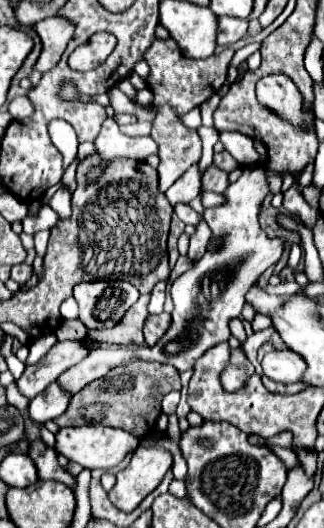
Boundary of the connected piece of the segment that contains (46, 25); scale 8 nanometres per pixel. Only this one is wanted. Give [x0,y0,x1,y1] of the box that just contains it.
[31,16,73,72]

